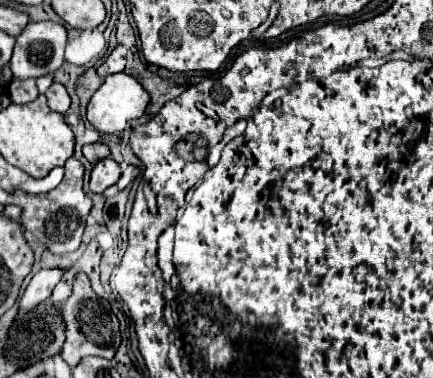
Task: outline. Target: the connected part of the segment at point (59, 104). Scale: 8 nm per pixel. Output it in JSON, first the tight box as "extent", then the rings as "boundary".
{"extent":[46,83,70,113],"boundary":[[[52,83],[50,89],[46,91],[46,99],[50,103],[50,107],[54,111],[60,111],[60,113],[66,113],[68,107],[70,107],[70,97],[68,97],[68,91],[64,85],[60,83]]]}

